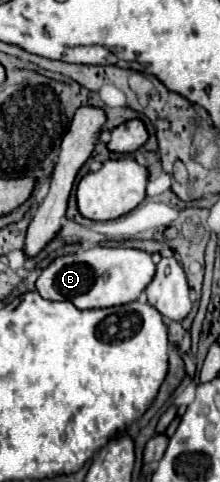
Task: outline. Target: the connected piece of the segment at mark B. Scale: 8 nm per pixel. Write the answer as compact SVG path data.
M95 246L79 254L57 258L37 278L37 292L45 300L69 300L79 310L123 306L139 298L155 276L155 264L149 252L135 248L105 248Z

